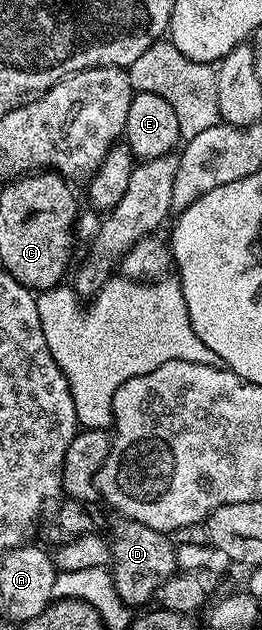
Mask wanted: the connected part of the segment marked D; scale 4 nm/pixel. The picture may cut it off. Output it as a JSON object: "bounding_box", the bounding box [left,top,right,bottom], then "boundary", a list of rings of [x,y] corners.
{"bounding_box":[111,519,177,609],"boundary":[[[134,519],[116,520],[111,538],[111,574],[119,597],[130,609],[154,602],[157,591],[177,571],[177,549],[168,534],[156,531]]]}

